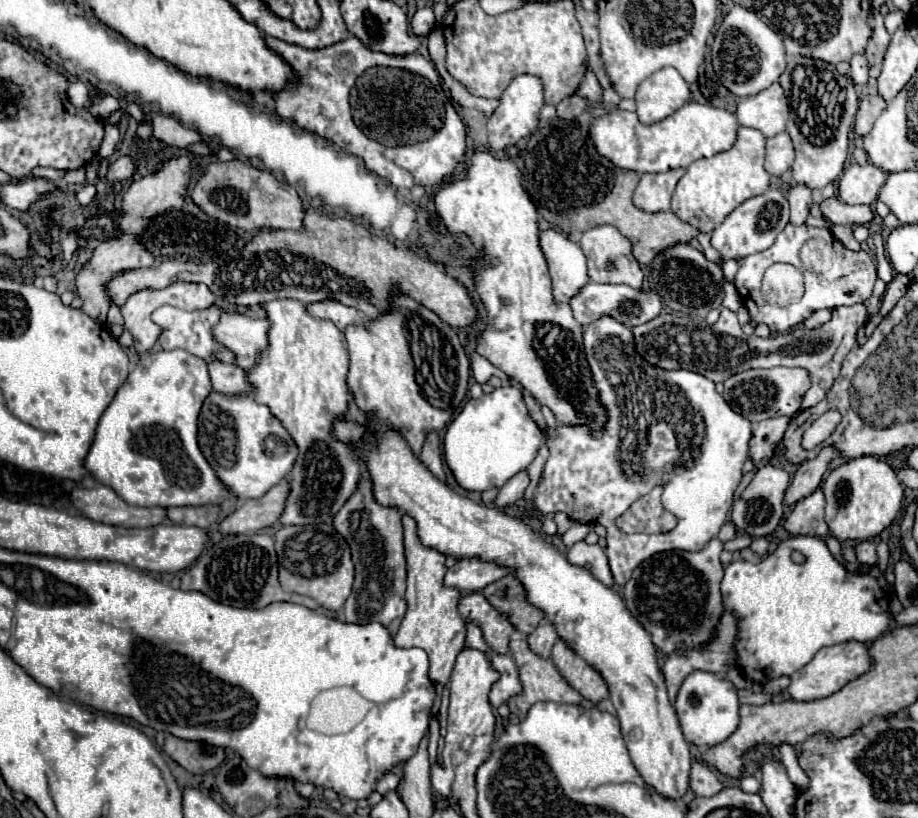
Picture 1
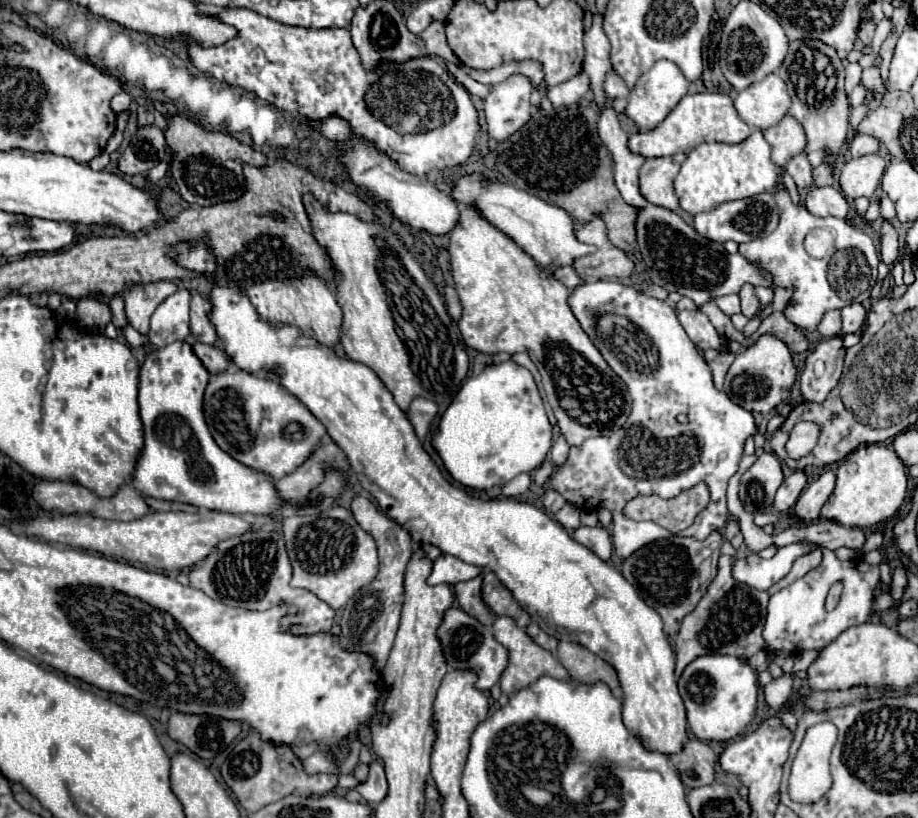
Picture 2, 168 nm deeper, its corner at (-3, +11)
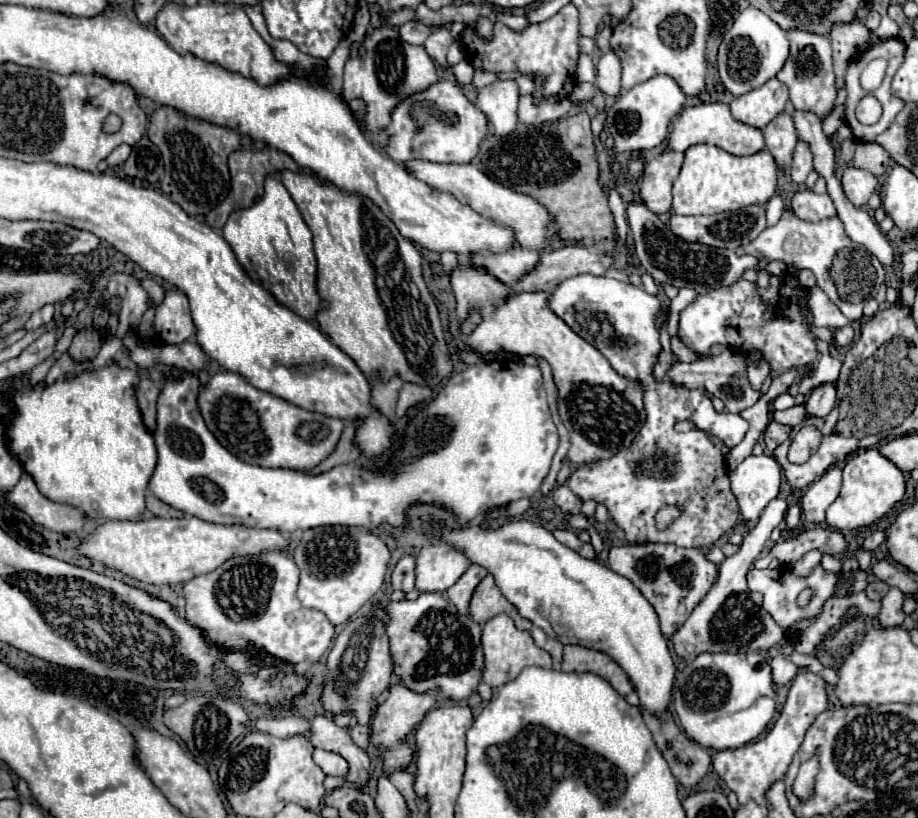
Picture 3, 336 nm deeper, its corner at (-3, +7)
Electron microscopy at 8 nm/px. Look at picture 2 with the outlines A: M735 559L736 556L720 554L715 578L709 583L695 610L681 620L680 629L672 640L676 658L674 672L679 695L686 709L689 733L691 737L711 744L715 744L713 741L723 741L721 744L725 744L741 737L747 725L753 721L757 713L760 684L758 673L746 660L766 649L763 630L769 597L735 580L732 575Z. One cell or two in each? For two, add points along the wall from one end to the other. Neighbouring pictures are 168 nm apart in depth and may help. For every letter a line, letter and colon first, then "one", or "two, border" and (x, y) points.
A: two, border (745, 660), (731, 654), (699, 655), (682, 671), (677, 679)

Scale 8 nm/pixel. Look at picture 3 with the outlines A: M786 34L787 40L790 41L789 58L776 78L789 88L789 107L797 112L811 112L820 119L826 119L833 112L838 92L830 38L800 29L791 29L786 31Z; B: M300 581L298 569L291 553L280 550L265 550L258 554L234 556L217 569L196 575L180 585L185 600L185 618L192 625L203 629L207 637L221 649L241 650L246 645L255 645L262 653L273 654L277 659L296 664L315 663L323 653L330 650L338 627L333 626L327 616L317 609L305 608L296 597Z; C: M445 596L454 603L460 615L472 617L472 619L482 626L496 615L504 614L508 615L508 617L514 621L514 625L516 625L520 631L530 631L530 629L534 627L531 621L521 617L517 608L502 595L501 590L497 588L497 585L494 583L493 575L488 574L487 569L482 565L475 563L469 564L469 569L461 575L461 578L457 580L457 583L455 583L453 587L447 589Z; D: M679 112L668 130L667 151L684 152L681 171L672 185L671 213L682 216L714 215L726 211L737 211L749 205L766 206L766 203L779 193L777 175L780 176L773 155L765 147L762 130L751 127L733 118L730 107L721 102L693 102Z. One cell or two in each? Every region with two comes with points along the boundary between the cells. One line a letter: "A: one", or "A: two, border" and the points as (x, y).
A: one
B: one
C: two, border (487, 573), (476, 585), (470, 598), (468, 604), (468, 614), (470, 616)
D: two, border (765, 149), (762, 148), (752, 154), (737, 155), (714, 144), (697, 143), (684, 152)

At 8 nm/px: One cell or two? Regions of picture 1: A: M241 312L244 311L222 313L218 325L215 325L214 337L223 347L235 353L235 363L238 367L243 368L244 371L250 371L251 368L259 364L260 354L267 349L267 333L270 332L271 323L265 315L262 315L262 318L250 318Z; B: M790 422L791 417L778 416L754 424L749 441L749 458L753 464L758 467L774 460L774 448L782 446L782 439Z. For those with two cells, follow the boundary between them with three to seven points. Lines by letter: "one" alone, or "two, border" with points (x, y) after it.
A: one
B: one

